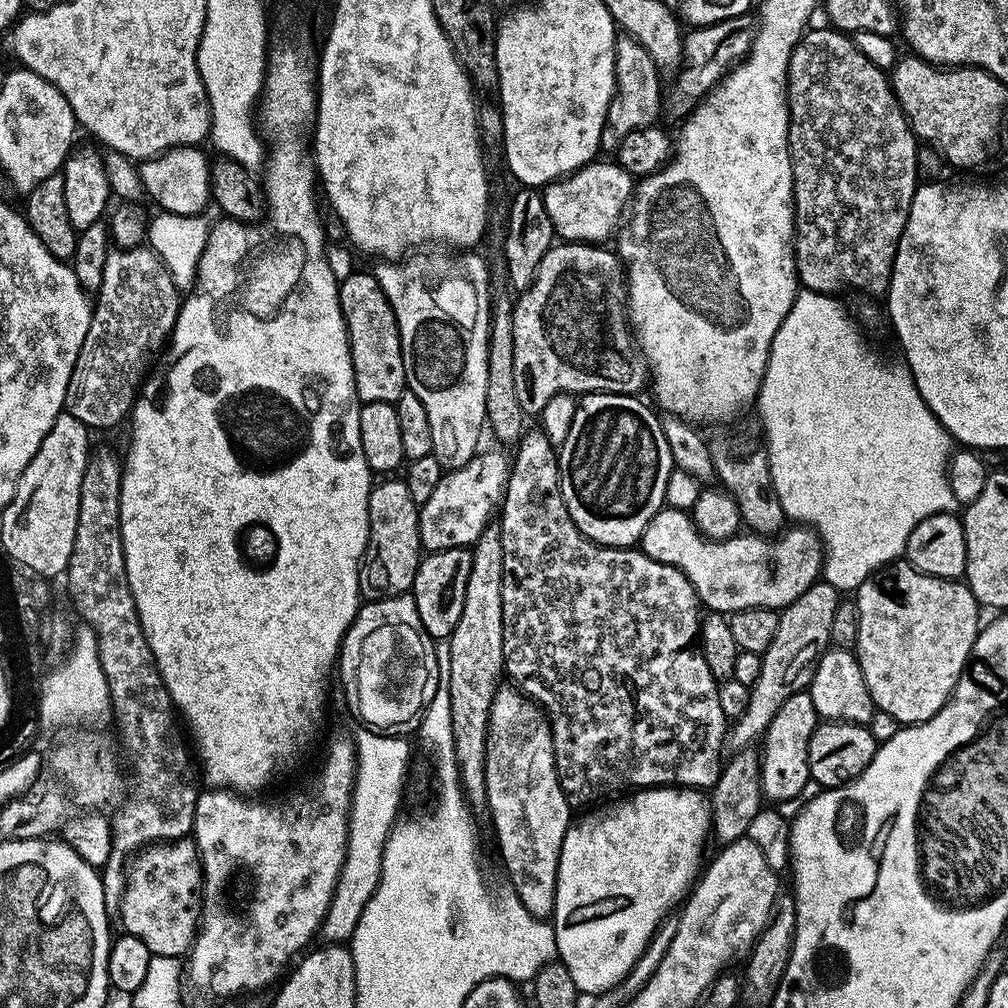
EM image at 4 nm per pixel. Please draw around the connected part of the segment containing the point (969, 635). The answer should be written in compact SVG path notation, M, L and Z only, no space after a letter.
M893 562L880 569L879 572L873 572L867 580L862 581L859 588L855 589L854 599L858 606L860 615L860 625L858 626L858 638L856 639L856 648L858 649L858 659L860 669L866 678L866 686L872 692L872 699L882 711L888 711L894 718L900 720L901 725L921 724L924 720L929 720L934 714L938 714L940 707L947 702L951 696L953 688L960 680L960 675L964 673L972 659L972 647L978 638L982 627L980 612L982 606L974 598L974 594L968 589L967 583L960 580L943 580L934 578L919 572L917 568L912 567L907 562Z

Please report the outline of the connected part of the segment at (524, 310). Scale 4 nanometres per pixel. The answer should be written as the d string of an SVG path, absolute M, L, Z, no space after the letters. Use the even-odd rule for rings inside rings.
M556 242L542 258L538 266L538 274L532 285L524 292L519 293L513 310L514 322L514 386L518 389L518 400L522 402L522 410L526 414L543 413L544 409L553 403L556 392L576 392L587 394L590 392L617 392L623 396L643 393L650 380L650 373L642 359L641 353L634 347L634 336L630 331L626 301L628 299L628 286L626 283L626 269L624 261L611 247L597 246L592 242Z

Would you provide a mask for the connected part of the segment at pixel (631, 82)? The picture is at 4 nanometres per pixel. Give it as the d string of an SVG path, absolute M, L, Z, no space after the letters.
M620 34L616 37L615 82L616 92L607 108L606 122L600 139L601 151L615 153L622 138L636 129L651 127L660 112L662 92L660 90L660 69L646 48L630 35Z

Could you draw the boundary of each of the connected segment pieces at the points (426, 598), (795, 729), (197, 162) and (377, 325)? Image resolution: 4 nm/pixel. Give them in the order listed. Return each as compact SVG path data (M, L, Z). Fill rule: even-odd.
M471 547L430 552L421 559L410 595L418 606L424 631L433 641L447 641L458 626L458 618L462 618L462 608L466 606L466 586L470 582L471 570Z
M805 690L786 698L774 714L767 732L762 737L762 755L760 758L760 785L765 797L771 800L792 800L807 784L810 784L807 750L810 738L818 725L811 691Z
M200 146L171 148L169 152L143 161L139 165L140 181L147 199L152 199L157 204L157 209L174 214L199 216L207 209L204 207L209 207L212 199L212 169L204 150Z
M371 271L352 272L345 280L343 277L339 285L340 309L348 327L356 394L363 403L386 402L395 405L396 399L405 392L408 383L394 310L386 294L382 294L382 286Z

